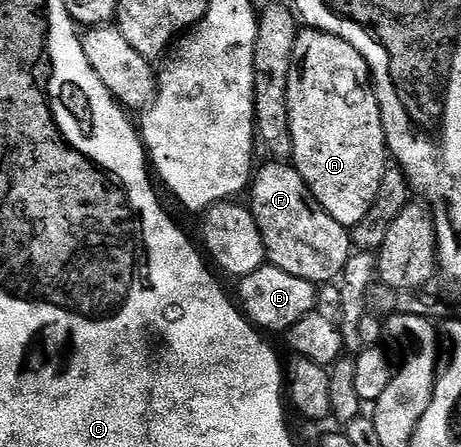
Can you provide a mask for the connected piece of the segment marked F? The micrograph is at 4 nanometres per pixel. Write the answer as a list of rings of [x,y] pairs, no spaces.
[[[280,159],[269,162],[255,170],[250,182],[252,218],[258,223],[267,260],[317,287],[335,282],[354,252],[351,232],[322,208],[295,165]]]

